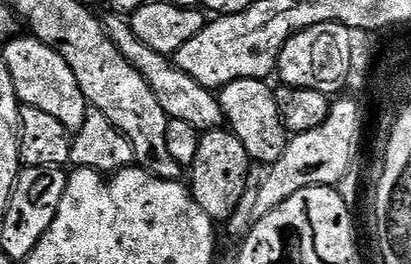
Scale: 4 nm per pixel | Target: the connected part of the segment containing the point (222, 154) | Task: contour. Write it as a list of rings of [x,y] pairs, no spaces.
[[[221,127],[210,129],[200,134],[198,155],[194,155],[194,163],[190,167],[190,188],[192,197],[210,215],[214,223],[226,223],[234,215],[234,207],[238,207],[242,195],[250,188],[248,176],[252,173],[254,162],[252,156],[242,147],[242,139],[232,134],[231,129]]]

